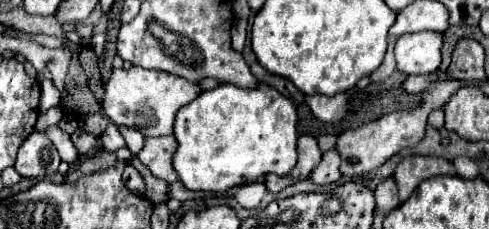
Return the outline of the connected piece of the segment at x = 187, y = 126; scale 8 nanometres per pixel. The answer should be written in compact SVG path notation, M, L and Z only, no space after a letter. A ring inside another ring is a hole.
M220 84L178 110L174 122L174 136L178 140L174 170L186 188L208 192L242 186L266 174L286 176L298 158L296 122L294 100L282 96L272 86L238 88Z

